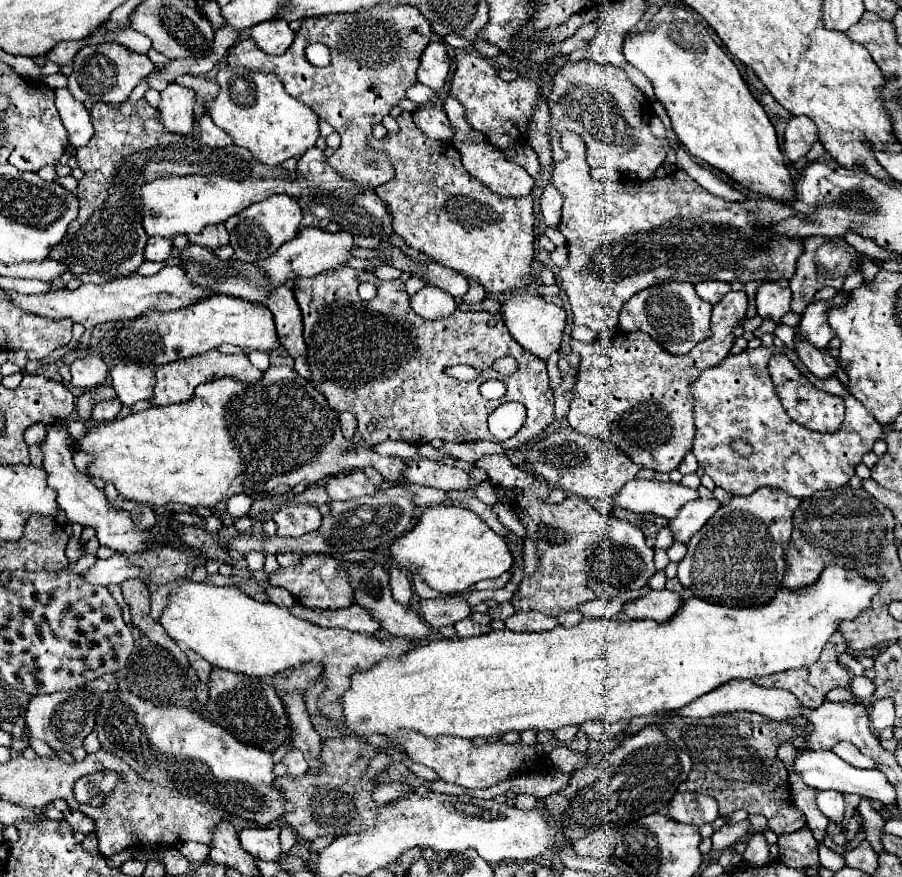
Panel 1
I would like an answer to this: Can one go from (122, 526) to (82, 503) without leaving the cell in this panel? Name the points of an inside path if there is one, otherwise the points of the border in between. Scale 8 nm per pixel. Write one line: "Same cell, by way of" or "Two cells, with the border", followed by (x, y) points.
Same cell, by way of (82, 509)

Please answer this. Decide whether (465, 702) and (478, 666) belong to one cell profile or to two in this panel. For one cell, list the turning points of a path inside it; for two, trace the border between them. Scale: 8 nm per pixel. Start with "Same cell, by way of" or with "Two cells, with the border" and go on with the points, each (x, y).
Same cell, by way of (472, 683)

